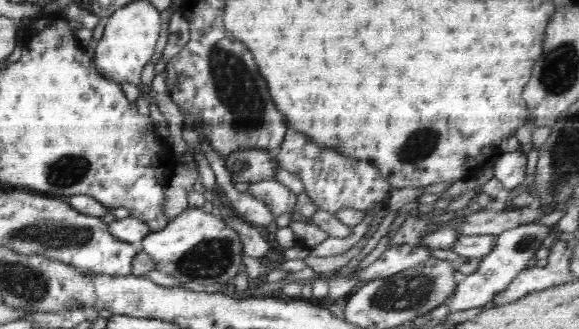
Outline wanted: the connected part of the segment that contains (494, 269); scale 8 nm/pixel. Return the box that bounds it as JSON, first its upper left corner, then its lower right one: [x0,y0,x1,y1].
[445,222,555,312]

